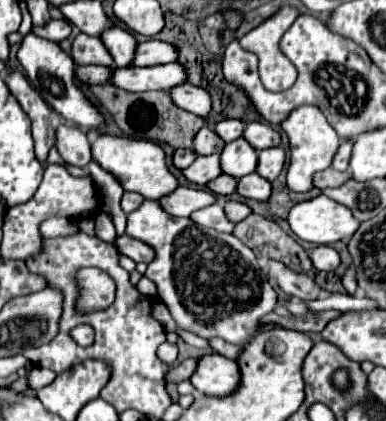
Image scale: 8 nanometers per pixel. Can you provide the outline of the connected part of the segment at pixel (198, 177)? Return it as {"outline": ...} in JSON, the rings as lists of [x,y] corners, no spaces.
{"outline":[[[218,155],[198,157],[188,169],[184,169],[186,179],[192,183],[198,183],[198,185],[208,185],[220,173],[222,173],[222,169],[220,169],[220,157]]]}

